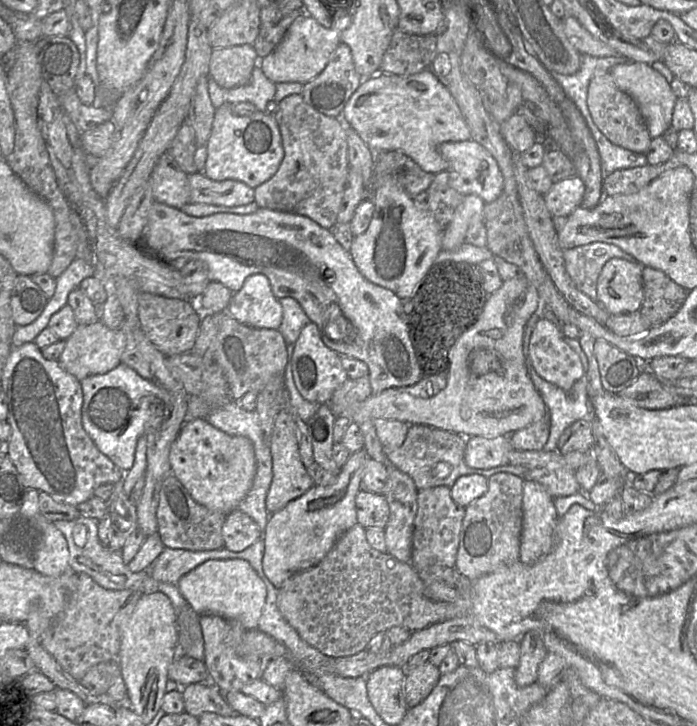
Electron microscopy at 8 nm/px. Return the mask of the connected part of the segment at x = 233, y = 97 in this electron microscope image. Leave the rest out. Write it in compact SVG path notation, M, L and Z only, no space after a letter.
M259 63L255 65L248 84L232 89L220 87L208 76L208 92L213 106L217 109L224 104L250 102L257 111L265 112L285 97L301 94L303 85L297 82L274 83L264 74Z

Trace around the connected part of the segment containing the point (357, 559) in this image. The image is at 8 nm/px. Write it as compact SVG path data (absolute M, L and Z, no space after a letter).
M359 523L345 531L318 564L293 574L277 591L276 603L282 617L303 641L329 658L354 655L364 650L376 633L395 626L419 631L469 613L461 612L453 603L429 599L425 585L411 563L400 562L388 552L372 548L366 539L365 528Z

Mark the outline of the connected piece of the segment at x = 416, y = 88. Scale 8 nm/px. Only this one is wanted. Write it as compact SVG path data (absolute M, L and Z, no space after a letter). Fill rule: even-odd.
M429 69L408 76L378 72L363 78L347 101L341 120L355 130L373 153L401 151L434 175L448 169L447 161L438 152L440 144L471 139L456 100Z

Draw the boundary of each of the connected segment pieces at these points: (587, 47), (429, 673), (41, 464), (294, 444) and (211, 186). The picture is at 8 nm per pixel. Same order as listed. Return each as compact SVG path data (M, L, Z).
M573 16L561 20L568 40L581 54L596 57L620 56L616 49L595 38Z
M429 661L405 671L405 698L409 708L419 705L441 677L439 668Z
M27 342L11 349L3 367L1 385L8 398L6 421L11 427L5 451L27 488L44 491L56 501L77 507L94 496L99 485L115 484L124 478L125 472L98 449L83 427L83 391L80 381L65 371L58 360L44 358L35 342Z
M280 410L274 420L270 439L273 478L266 496L266 509L271 515L284 508L289 502L299 498L315 486L300 458L297 430L291 414Z
M202 172L188 175L190 203L237 207L255 201L255 190L237 180L215 181Z

